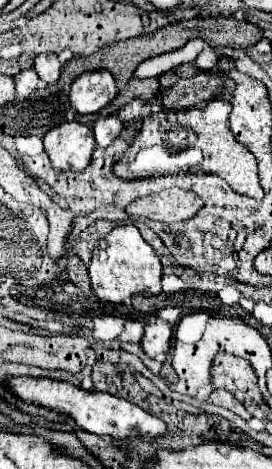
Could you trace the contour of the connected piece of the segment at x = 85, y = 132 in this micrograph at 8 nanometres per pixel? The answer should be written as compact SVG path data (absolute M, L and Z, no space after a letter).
M65 122L45 134L45 152L57 170L85 170L91 162L95 138L91 128L79 122Z

